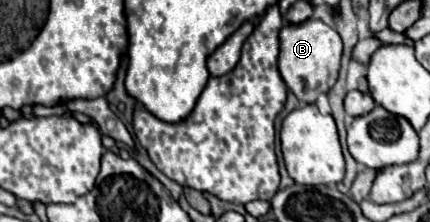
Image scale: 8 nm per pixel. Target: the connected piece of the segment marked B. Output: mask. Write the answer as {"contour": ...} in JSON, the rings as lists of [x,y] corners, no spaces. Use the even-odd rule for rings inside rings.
{"contour":[[[306,19],[298,25],[284,25],[280,29],[280,55],[278,69],[288,89],[300,99],[300,103],[314,103],[320,93],[328,93],[338,79],[342,57],[342,41],[336,29],[320,19]]]}

